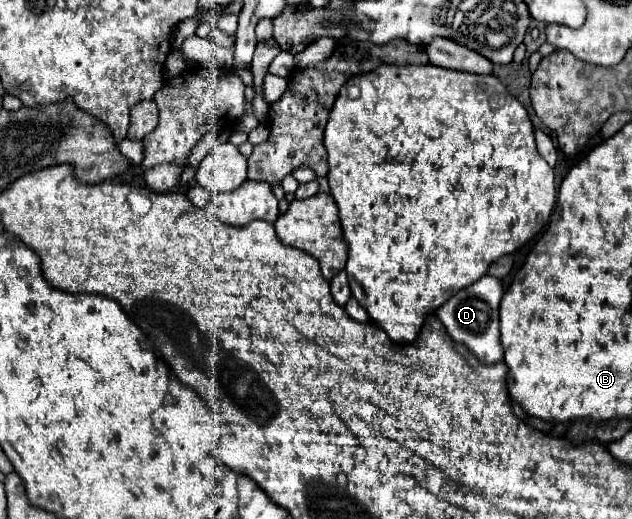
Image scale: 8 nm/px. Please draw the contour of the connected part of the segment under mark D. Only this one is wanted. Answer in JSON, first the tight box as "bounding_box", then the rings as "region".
{"bounding_box":[437,275,503,363],"region":[[[483,275],[473,285],[457,291],[447,303],[443,303],[437,309],[437,317],[445,325],[447,333],[453,337],[453,341],[465,345],[481,363],[497,363],[503,359],[501,345],[499,345],[499,301],[503,297],[501,281]]]}

